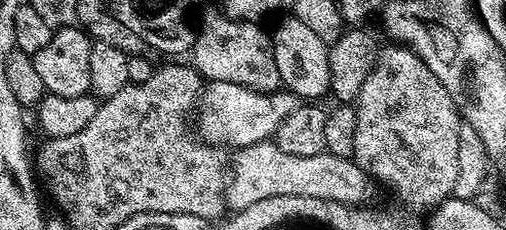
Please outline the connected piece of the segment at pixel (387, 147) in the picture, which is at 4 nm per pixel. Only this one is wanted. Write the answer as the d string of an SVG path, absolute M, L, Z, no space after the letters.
M382 47L378 51L377 65L371 74L367 74L367 82L363 82L363 90L359 90L355 101L357 121L352 159L376 183L378 180L383 187L390 188L403 203L413 208L432 210L453 196L459 174L459 140L463 120L457 102L420 58L407 47L389 47L393 48Z

